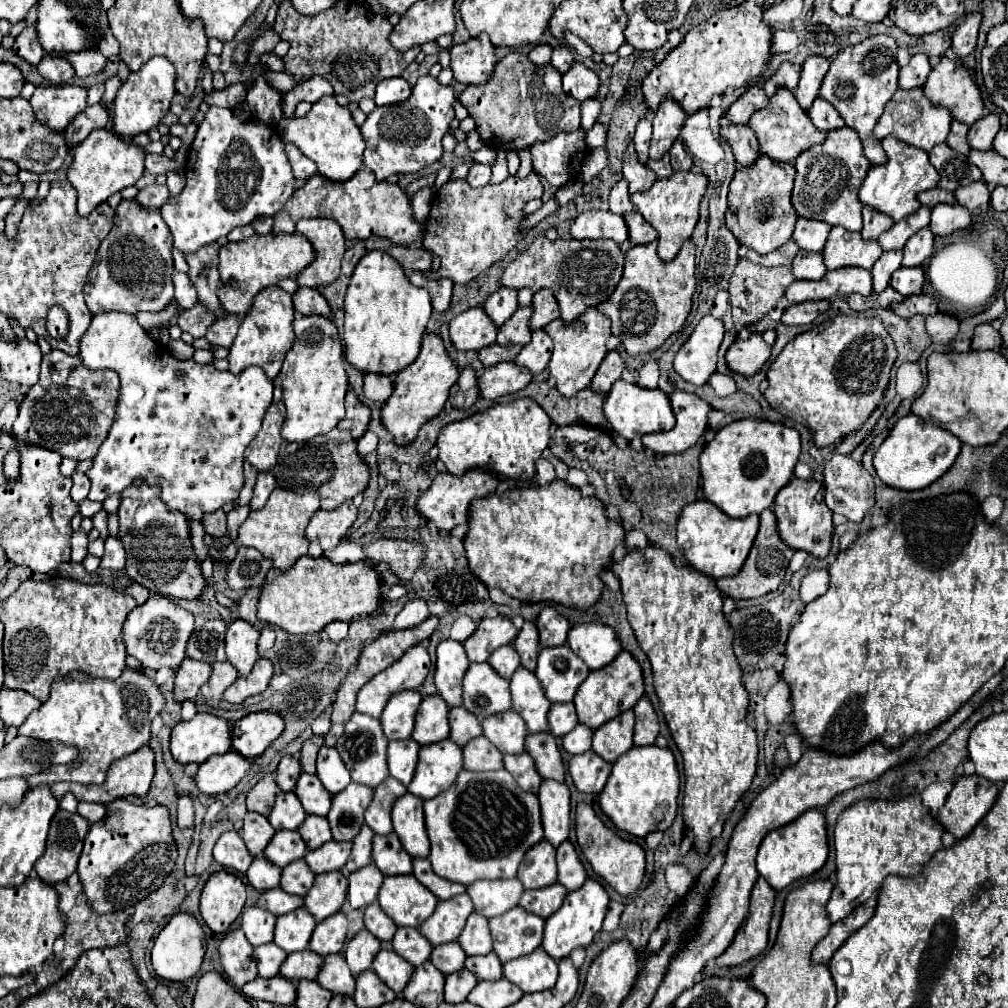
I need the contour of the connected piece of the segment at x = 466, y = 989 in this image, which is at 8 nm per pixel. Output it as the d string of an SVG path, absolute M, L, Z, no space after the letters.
M460 969L458 973L452 973L446 977L446 987L444 987L444 997L448 1003L462 1003L466 1001L468 993L476 987L478 977L470 973L468 969Z

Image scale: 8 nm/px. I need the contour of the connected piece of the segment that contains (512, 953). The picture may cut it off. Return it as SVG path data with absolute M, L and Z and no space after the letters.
M514 907L502 917L490 919L490 933L494 939L494 953L502 963L528 955L540 947L544 937L544 919Z

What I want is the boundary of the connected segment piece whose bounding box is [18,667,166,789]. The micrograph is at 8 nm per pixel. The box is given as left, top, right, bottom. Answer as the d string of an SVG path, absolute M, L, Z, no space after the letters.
M126 667L116 681L94 681L82 671L58 677L52 683L48 701L28 715L28 719L18 727L18 735L74 745L78 749L78 761L56 765L44 773L26 777L29 788L44 783L52 785L56 781L102 783L112 761L138 751L150 741L150 723L164 705L166 697L154 683L154 677L140 669Z

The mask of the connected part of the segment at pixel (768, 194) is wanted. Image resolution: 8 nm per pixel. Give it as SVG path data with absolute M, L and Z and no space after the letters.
M760 155L750 167L736 169L728 191L726 225L742 245L754 249L760 255L766 255L792 239L794 225L798 221L790 201L794 177L794 165L774 161L766 155Z

